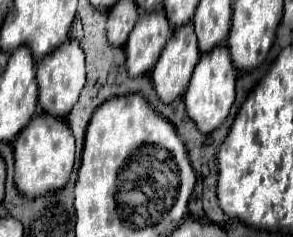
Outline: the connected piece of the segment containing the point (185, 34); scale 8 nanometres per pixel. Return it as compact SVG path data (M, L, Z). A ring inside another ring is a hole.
M187 23L175 29L173 39L169 39L165 51L161 51L157 67L151 71L151 79L161 101L169 103L185 93L199 57L201 51L197 47L197 37L193 35L193 25Z

